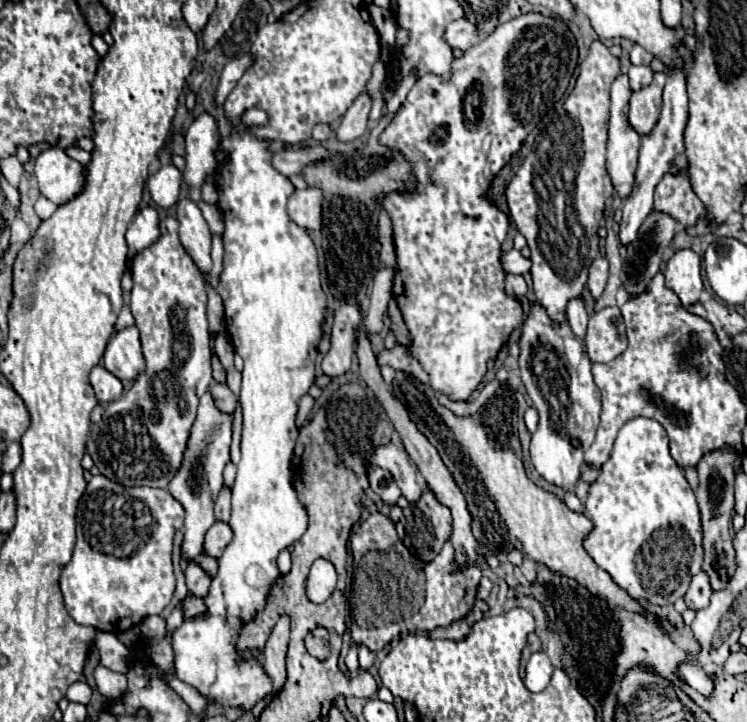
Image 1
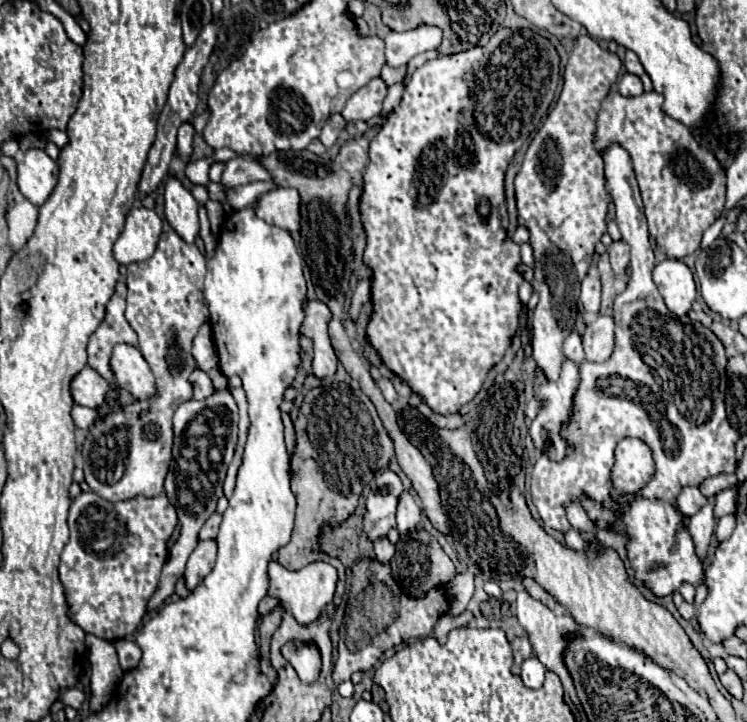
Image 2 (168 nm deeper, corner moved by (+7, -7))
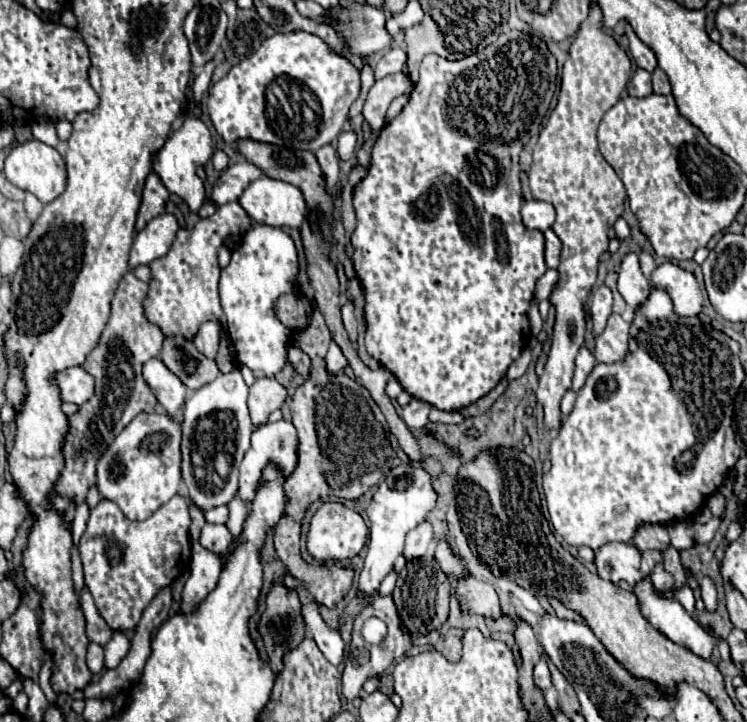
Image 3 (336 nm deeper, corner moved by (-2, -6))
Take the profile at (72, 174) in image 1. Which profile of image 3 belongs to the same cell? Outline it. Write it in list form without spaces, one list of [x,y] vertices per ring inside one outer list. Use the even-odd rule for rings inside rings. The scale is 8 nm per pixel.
[[[38,139],[16,143],[4,161],[4,173],[10,183],[14,183],[16,187],[20,187],[24,191],[34,193],[42,203],[54,201],[66,189],[66,163],[64,163],[64,159],[60,157],[60,153],[54,147],[50,147]]]

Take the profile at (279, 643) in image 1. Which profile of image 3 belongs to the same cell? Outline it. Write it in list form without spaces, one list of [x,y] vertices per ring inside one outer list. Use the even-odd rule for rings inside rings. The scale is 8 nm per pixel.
[[[276,583],[270,587],[270,591],[266,595],[266,609],[258,621],[258,631],[264,637],[264,649],[266,649],[272,671],[280,673],[286,645],[298,645],[304,639],[304,631],[306,631],[306,623],[302,617],[302,603],[300,603],[296,589],[290,589],[282,583]]]

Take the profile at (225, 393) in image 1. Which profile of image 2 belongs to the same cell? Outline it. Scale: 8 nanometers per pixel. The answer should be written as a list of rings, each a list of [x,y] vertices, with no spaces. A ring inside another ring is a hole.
[[[195,370],[195,374],[191,374],[191,382],[195,388],[195,400],[205,400],[205,398],[213,396],[215,388],[211,384],[211,378],[203,370]]]

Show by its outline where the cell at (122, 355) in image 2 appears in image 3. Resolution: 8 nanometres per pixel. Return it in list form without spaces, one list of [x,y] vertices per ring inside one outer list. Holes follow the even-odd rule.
[[[160,359],[148,361],[142,373],[168,415],[176,415],[184,409],[188,387],[170,369],[164,369],[164,363]]]

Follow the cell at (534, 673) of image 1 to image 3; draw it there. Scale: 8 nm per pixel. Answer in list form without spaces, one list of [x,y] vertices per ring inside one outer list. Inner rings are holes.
[[[544,659],[538,661],[538,665],[534,667],[534,683],[544,691],[548,689],[552,683],[550,683],[550,671],[548,671],[548,665]]]

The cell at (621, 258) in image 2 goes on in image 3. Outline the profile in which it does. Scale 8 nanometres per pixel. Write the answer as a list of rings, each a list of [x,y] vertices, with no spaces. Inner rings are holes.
[[[628,253],[620,265],[620,277],[618,277],[620,295],[632,309],[638,309],[648,299],[650,289],[652,289],[652,285],[640,271],[638,255]]]

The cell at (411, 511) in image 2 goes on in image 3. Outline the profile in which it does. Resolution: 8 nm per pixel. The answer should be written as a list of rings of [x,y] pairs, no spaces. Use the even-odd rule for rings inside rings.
[[[424,523],[424,527],[412,529],[412,533],[408,533],[408,537],[406,537],[406,547],[404,547],[406,561],[426,557],[428,549],[432,545],[432,539],[434,539],[434,533],[428,523]]]

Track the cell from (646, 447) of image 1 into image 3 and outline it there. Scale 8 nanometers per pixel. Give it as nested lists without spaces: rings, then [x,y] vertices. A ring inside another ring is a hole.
[[[700,579],[700,589],[702,589],[702,599],[704,599],[704,605],[706,605],[706,611],[714,613],[716,611],[716,585],[712,579]]]

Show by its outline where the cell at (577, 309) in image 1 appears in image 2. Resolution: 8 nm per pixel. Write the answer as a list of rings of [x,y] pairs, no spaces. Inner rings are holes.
[[[571,330],[571,334],[567,336],[567,340],[565,340],[565,344],[563,344],[563,354],[565,354],[567,358],[575,360],[577,364],[581,364],[581,362],[585,360],[583,346],[581,346],[581,336],[579,336],[575,330]]]

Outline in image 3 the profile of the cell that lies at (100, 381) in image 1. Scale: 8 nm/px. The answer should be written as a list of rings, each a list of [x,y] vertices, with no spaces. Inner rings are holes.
[[[68,367],[64,371],[58,371],[58,373],[50,375],[50,381],[54,381],[58,385],[60,399],[64,403],[82,405],[94,393],[92,375],[84,373],[82,367]]]

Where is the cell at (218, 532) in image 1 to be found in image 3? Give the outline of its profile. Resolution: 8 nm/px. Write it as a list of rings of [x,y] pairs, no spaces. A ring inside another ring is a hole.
[[[200,543],[192,545],[192,563],[190,563],[190,579],[182,591],[180,613],[194,613],[198,605],[216,589],[216,581],[220,577],[220,557]]]

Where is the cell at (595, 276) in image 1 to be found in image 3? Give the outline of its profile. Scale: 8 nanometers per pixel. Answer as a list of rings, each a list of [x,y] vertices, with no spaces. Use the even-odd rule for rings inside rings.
[[[600,285],[588,305],[588,313],[592,317],[592,325],[594,325],[594,335],[600,335],[606,327],[606,321],[612,313],[612,291],[606,285]]]

